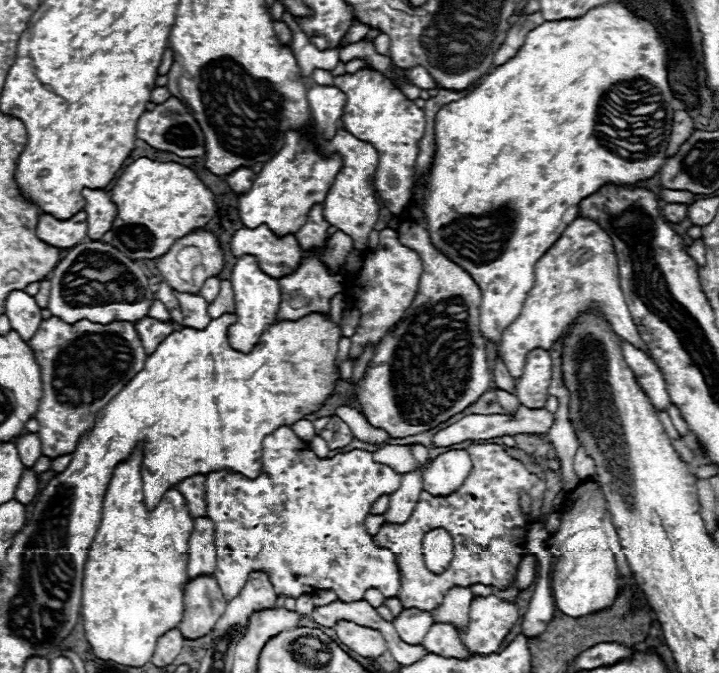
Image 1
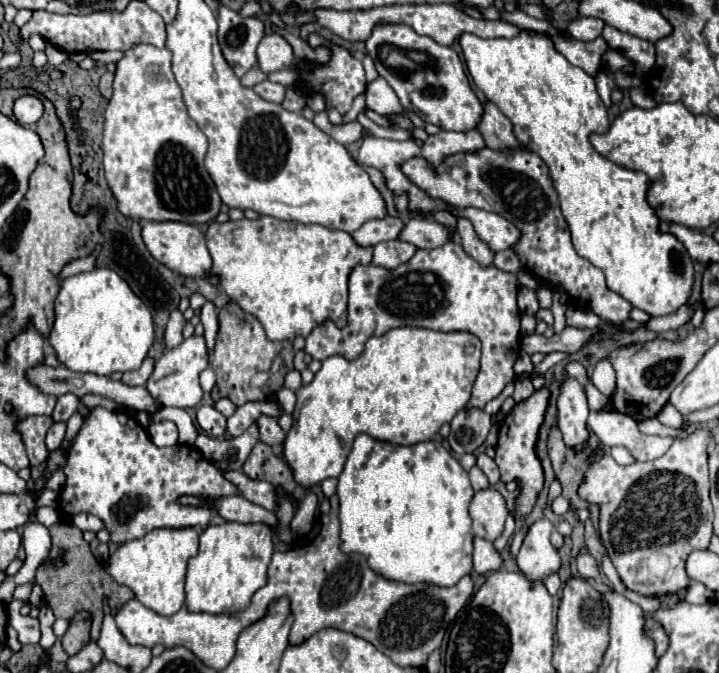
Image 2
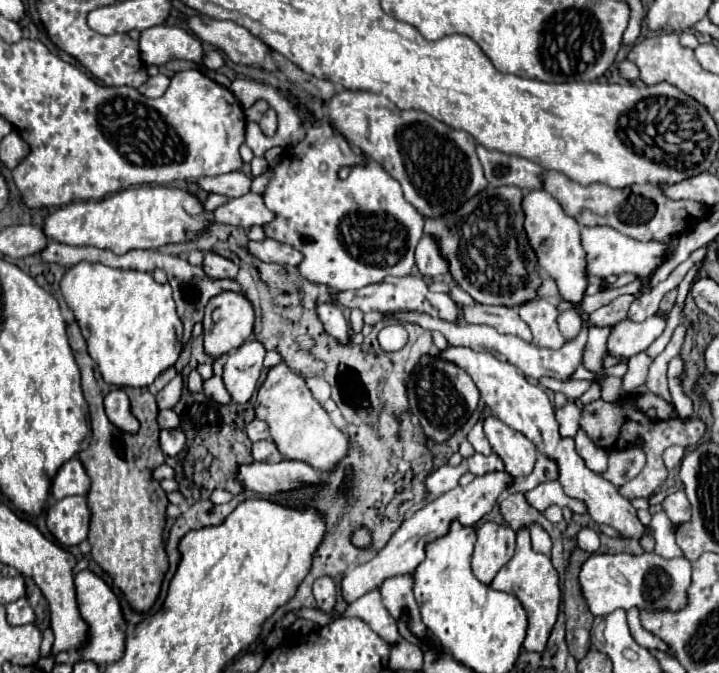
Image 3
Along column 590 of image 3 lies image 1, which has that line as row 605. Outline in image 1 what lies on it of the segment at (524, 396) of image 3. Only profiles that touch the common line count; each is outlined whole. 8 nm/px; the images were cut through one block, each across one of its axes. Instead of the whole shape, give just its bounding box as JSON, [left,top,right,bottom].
[460,594,518,654]

